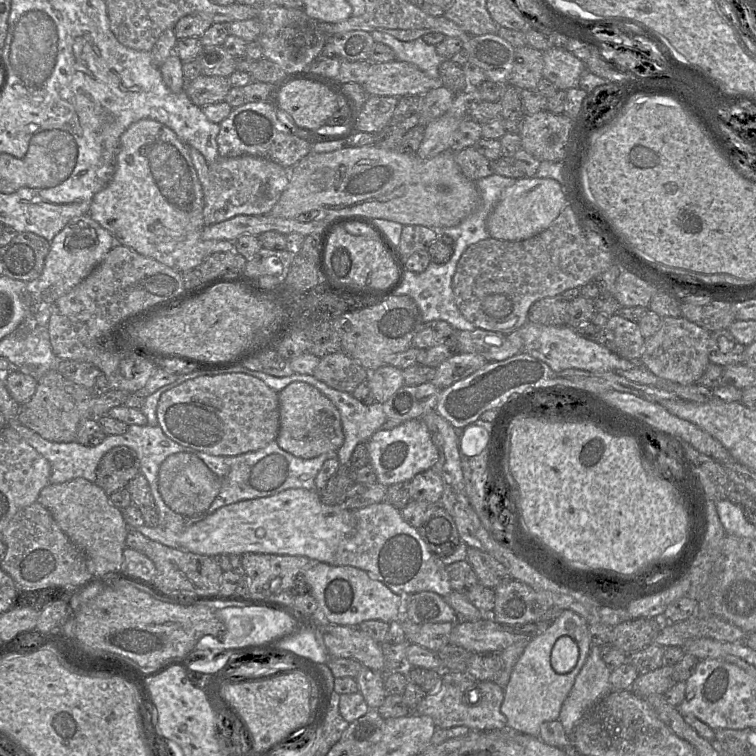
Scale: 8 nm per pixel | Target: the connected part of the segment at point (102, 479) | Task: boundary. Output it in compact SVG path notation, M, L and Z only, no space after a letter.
M116 446L100 460L94 483L109 496L126 488L140 473L140 463L134 450L127 446Z

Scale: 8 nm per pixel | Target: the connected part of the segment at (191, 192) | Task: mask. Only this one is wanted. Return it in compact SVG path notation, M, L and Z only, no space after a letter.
M141 119L122 134L113 178L93 197L89 215L110 232L114 238L114 245L123 244L182 274L198 266L213 253L234 251L233 241L203 239L203 208L202 186L187 147L164 124L152 119Z

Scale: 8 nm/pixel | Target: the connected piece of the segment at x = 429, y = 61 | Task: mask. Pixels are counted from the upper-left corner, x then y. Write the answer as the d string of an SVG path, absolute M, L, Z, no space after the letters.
M373 31L371 35L375 42L390 47L396 60L414 64L432 79L439 79L439 66L443 59L437 54L434 45L427 44L422 38L409 42L400 41L380 31Z

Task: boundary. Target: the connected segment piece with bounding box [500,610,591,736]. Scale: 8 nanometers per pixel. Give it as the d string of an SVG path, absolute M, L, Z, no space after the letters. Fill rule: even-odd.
M571 610L562 611L546 630L529 637L529 642L504 688L504 699L500 710L507 720L507 729L530 736L538 736L540 726L544 722L558 720L562 704L586 663L590 649L589 625L581 616ZM563 636L568 636L576 642L579 658L572 671L567 674L558 674L551 666L551 651L556 641Z

